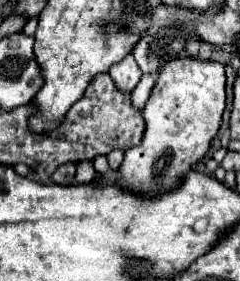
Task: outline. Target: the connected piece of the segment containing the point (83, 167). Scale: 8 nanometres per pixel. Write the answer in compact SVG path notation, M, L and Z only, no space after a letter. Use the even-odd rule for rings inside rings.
M82 161L77 164L74 182L77 184L90 183L95 178L96 171L92 161Z

